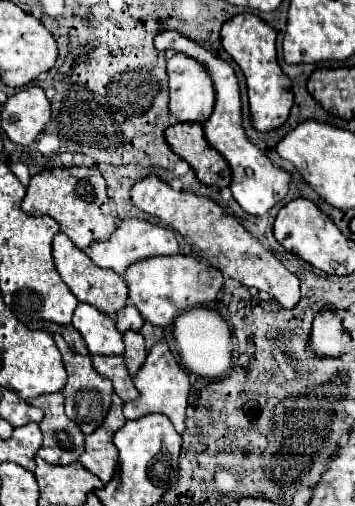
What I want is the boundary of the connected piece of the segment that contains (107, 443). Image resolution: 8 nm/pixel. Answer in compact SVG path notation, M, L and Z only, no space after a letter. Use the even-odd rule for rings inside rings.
M112 396L112 406L98 430L86 436L86 450L80 456L80 464L88 468L88 472L94 472L104 484L112 478L118 462L118 448L114 448L112 436L118 428L122 428L126 422L122 414L122 400L120 396Z

